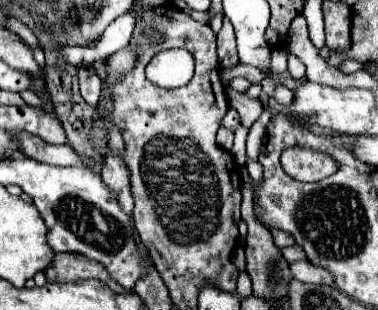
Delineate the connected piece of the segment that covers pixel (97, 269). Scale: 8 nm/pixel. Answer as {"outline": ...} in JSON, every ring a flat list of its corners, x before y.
{"outline":[[55,254,55,256,57,258,53,260,53,266,49,266,45,270,47,282,95,278,95,280,101,280,103,284,107,284,113,292,125,292,123,286,117,286,117,282,113,282,109,278,109,274,105,274,105,268,101,268,97,262,81,258,79,254]]}

